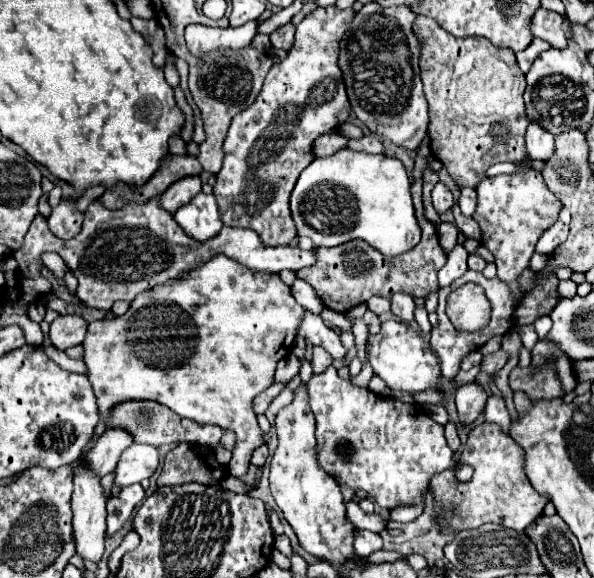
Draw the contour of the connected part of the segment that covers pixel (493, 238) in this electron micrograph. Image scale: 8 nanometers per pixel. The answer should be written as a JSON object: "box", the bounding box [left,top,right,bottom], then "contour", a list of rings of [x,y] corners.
{"box":[474,170,562,298],"contour":[[[532,170],[526,174],[502,174],[486,178],[478,184],[478,208],[474,220],[482,230],[482,244],[494,254],[498,266],[498,278],[510,288],[514,298],[522,298],[518,276],[528,268],[528,262],[534,254],[534,246],[540,234],[550,228],[562,208],[560,200],[548,190],[542,180],[542,174]]]}

